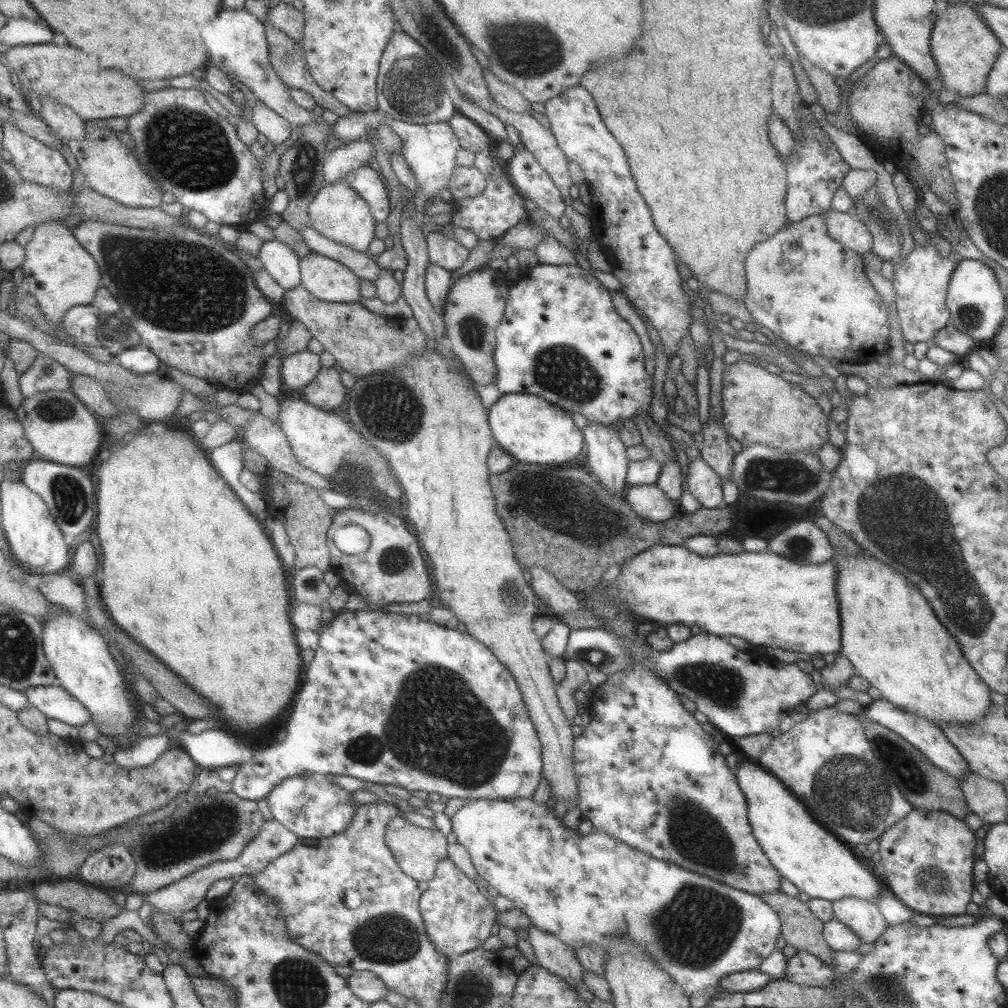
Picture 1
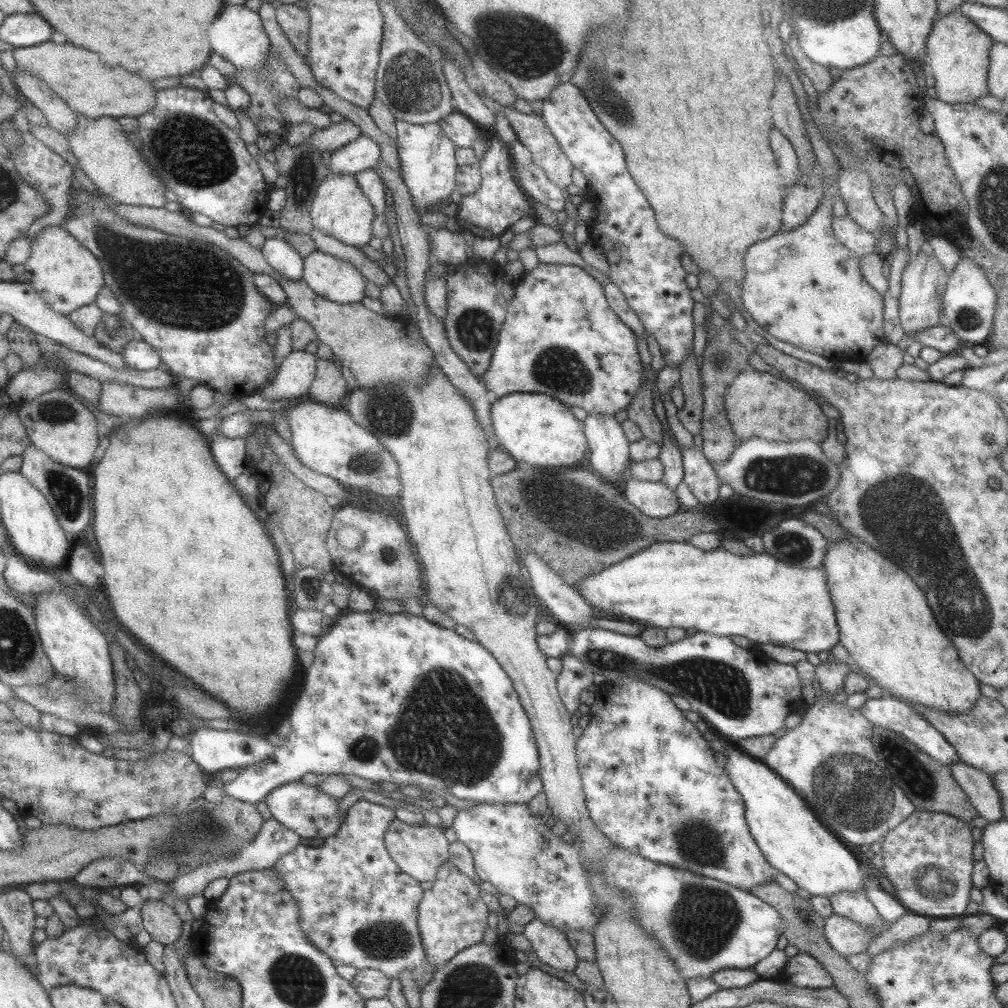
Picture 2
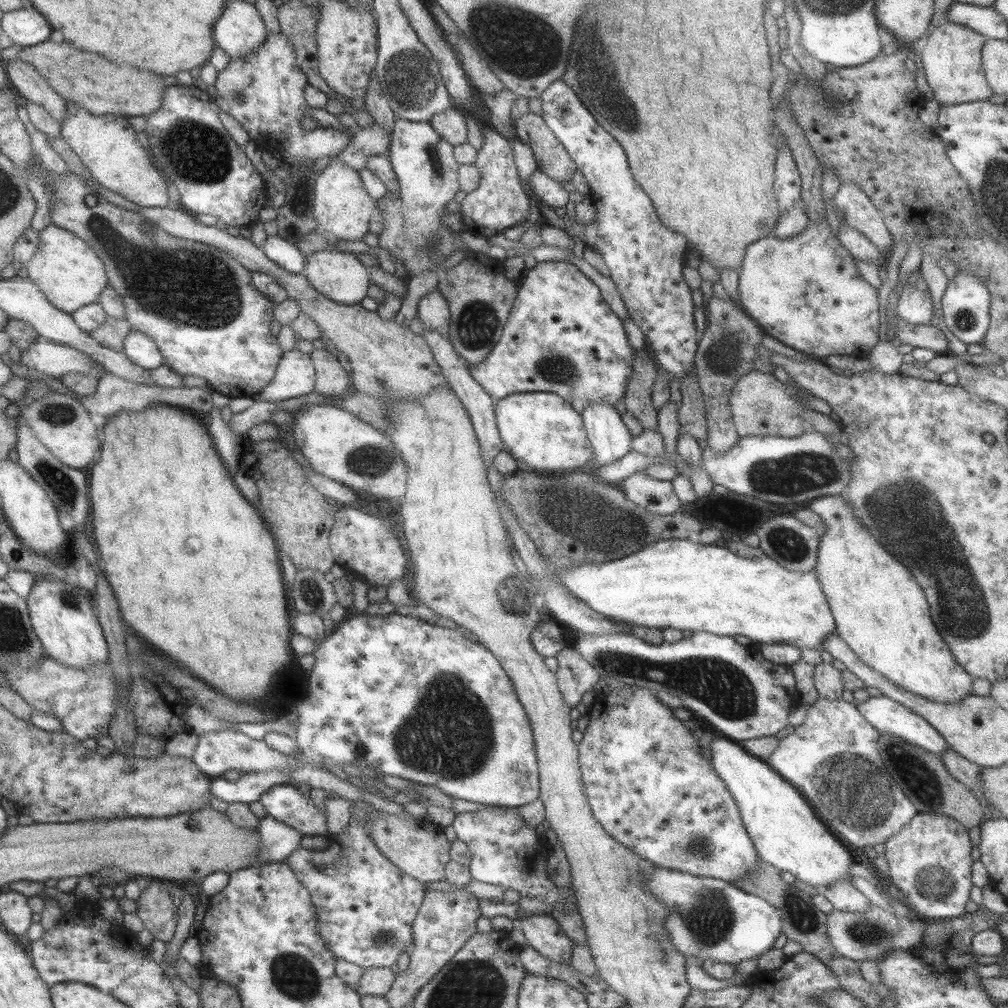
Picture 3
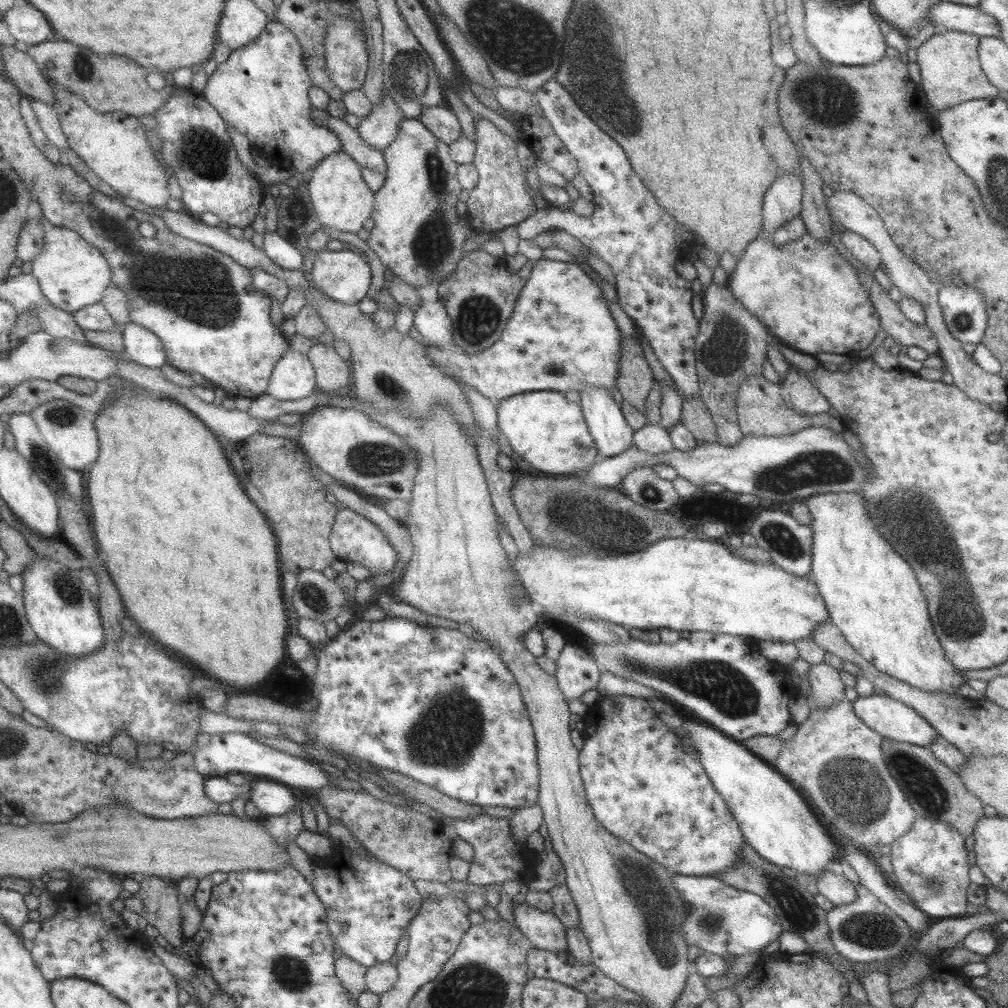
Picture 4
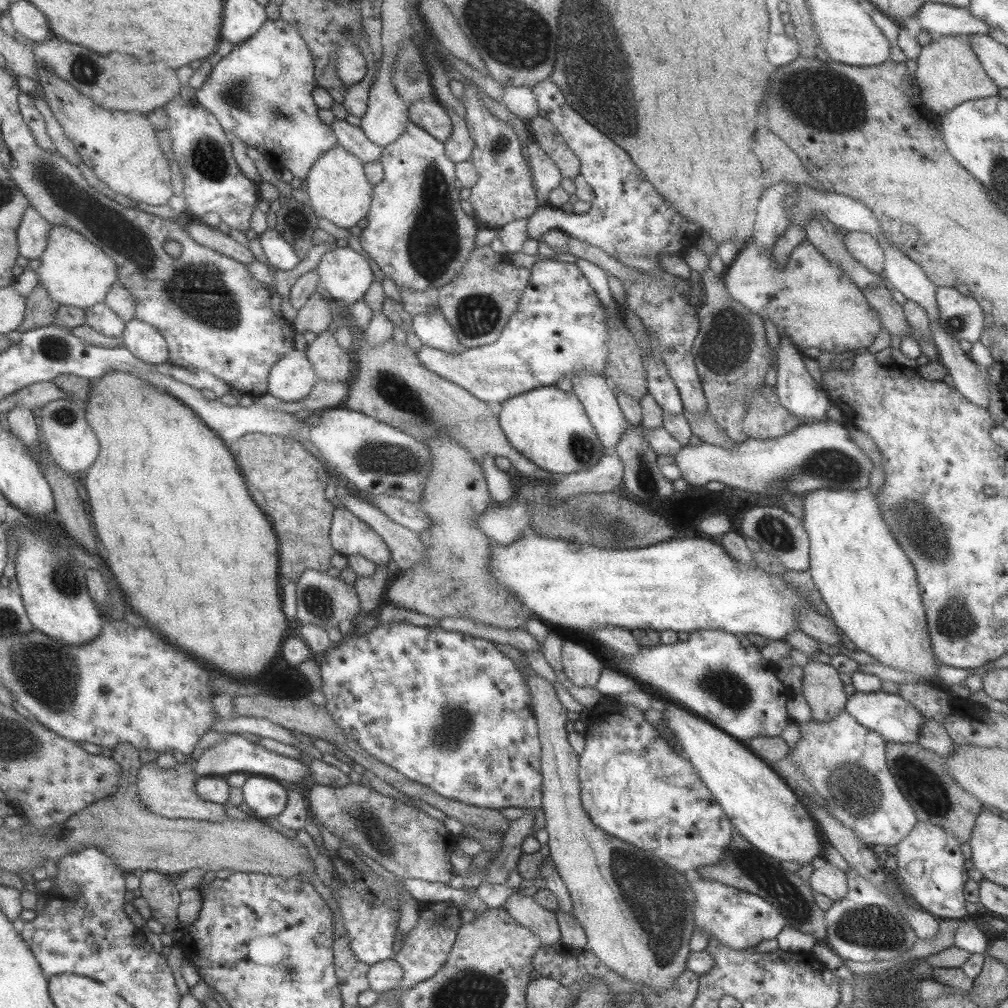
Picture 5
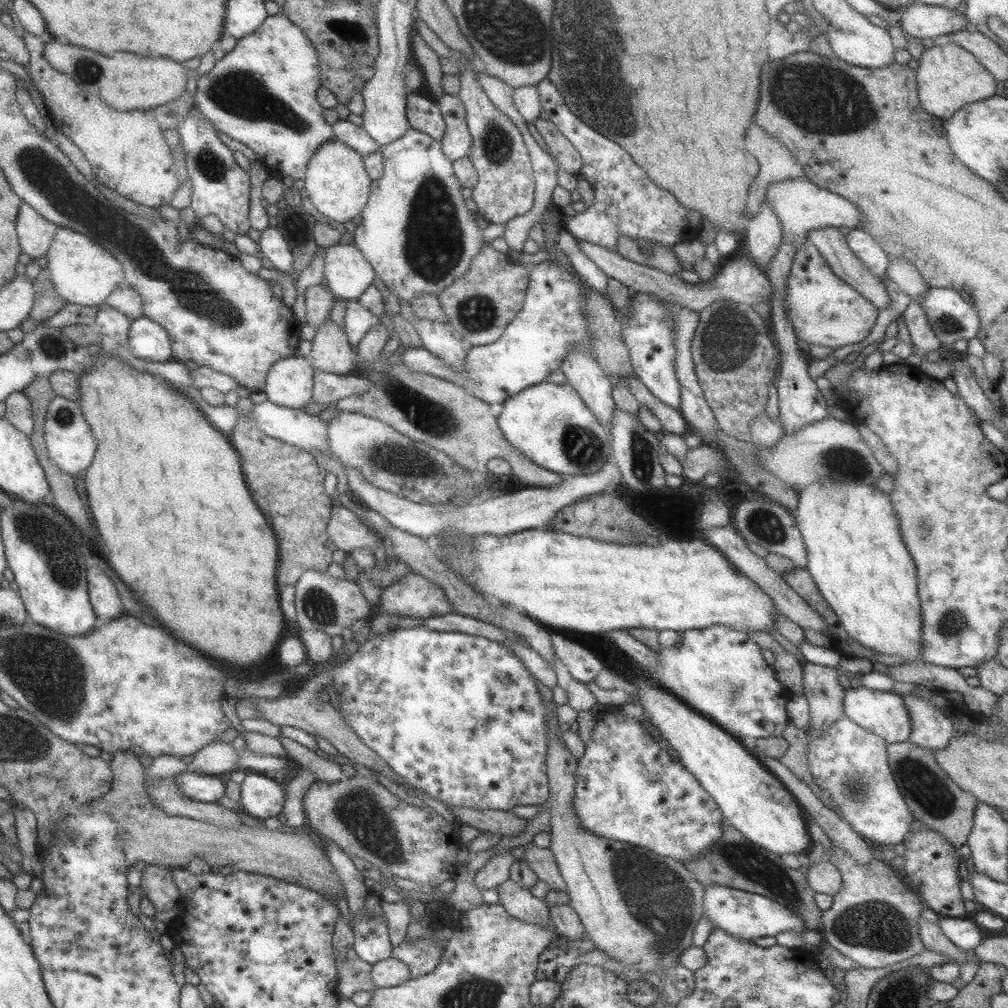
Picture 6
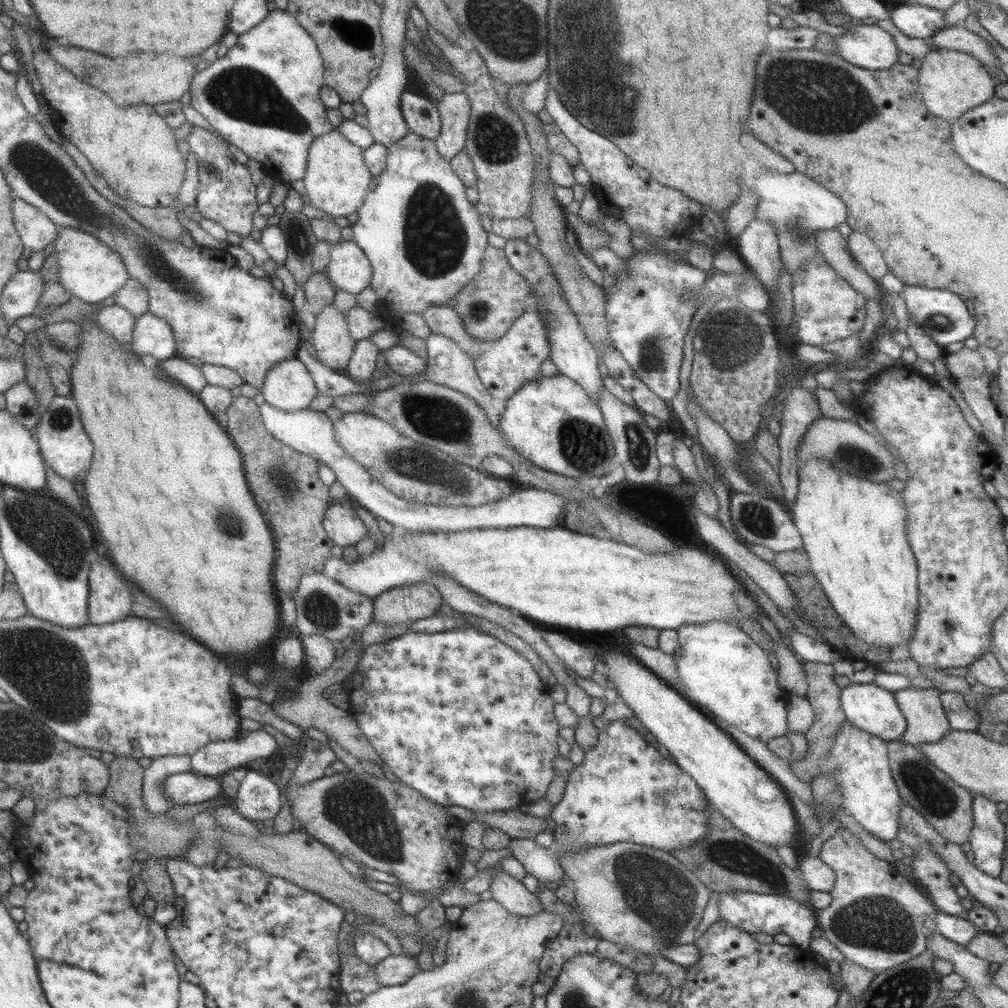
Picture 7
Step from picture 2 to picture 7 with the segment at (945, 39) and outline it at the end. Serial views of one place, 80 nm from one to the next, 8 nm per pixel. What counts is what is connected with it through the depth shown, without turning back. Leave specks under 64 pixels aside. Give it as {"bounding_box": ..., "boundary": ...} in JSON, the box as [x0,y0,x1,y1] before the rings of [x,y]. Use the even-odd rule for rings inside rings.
{"bounding_box":[918,47,994,122],"boundary":[[[933,47],[921,61],[918,85],[929,114],[951,122],[970,108],[975,108],[994,97],[994,84],[990,75],[992,71],[983,69],[983,65],[969,54]]]}

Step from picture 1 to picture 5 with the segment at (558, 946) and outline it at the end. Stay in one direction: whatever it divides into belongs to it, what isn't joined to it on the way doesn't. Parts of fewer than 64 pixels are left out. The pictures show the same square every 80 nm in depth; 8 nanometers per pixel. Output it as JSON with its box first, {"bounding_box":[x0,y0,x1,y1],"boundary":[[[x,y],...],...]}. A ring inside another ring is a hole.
{"bounding_box":[502,890,560,945],"boundary":[[[515,890],[507,896],[502,907],[517,924],[538,936],[543,945],[553,944],[560,939],[554,911],[539,906],[532,896],[524,896]]]}

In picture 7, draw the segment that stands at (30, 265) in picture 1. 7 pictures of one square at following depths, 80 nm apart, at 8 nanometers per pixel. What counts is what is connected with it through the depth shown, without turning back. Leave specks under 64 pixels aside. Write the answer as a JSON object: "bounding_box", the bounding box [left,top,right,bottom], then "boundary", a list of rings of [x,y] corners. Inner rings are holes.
{"bounding_box":[53,227,128,304],"boundary":[[[63,227],[59,229],[54,244],[53,254],[57,255],[59,284],[65,288],[70,298],[96,304],[115,295],[115,292],[128,280],[128,274],[119,255],[89,233]]]}

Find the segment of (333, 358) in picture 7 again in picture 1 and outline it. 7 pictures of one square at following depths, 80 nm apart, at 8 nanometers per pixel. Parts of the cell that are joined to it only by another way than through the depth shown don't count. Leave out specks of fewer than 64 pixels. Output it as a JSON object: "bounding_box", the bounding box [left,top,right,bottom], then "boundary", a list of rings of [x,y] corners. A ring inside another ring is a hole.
{"bounding_box":[296,366,347,411],"boundary":[[[320,366],[309,385],[296,394],[297,398],[326,411],[333,411],[343,400],[347,389],[341,384],[339,372],[333,367]]]}

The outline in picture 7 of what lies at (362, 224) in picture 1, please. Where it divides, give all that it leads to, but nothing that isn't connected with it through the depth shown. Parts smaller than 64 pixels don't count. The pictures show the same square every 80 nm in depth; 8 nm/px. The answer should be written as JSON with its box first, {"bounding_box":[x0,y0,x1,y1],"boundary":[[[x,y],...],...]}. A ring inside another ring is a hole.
{"bounding_box":[302,128,372,216],"boundary":[[[336,128],[316,136],[307,149],[305,174],[302,178],[311,206],[333,216],[361,210],[372,174],[365,166],[362,150],[352,145]]]}

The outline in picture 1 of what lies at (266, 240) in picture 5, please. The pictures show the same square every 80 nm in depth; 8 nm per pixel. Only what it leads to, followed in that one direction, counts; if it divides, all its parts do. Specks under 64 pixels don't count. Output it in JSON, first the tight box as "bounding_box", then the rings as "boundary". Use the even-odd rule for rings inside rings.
{"bounding_box":[256,239,301,292],"boundary":[[[277,239],[263,241],[260,248],[256,257],[261,269],[269,273],[284,292],[301,285],[299,258],[291,248]]]}

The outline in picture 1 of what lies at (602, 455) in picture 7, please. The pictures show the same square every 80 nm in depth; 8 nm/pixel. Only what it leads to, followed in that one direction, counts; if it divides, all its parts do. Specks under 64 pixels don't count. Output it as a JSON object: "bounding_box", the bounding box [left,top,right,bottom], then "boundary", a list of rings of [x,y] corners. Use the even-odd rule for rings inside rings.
{"bounding_box":[487,393,582,464],"boundary":[[[508,393],[487,410],[488,425],[496,444],[516,461],[525,464],[565,464],[581,454],[582,431],[571,419],[571,413],[560,406],[549,404],[535,394]]]}

